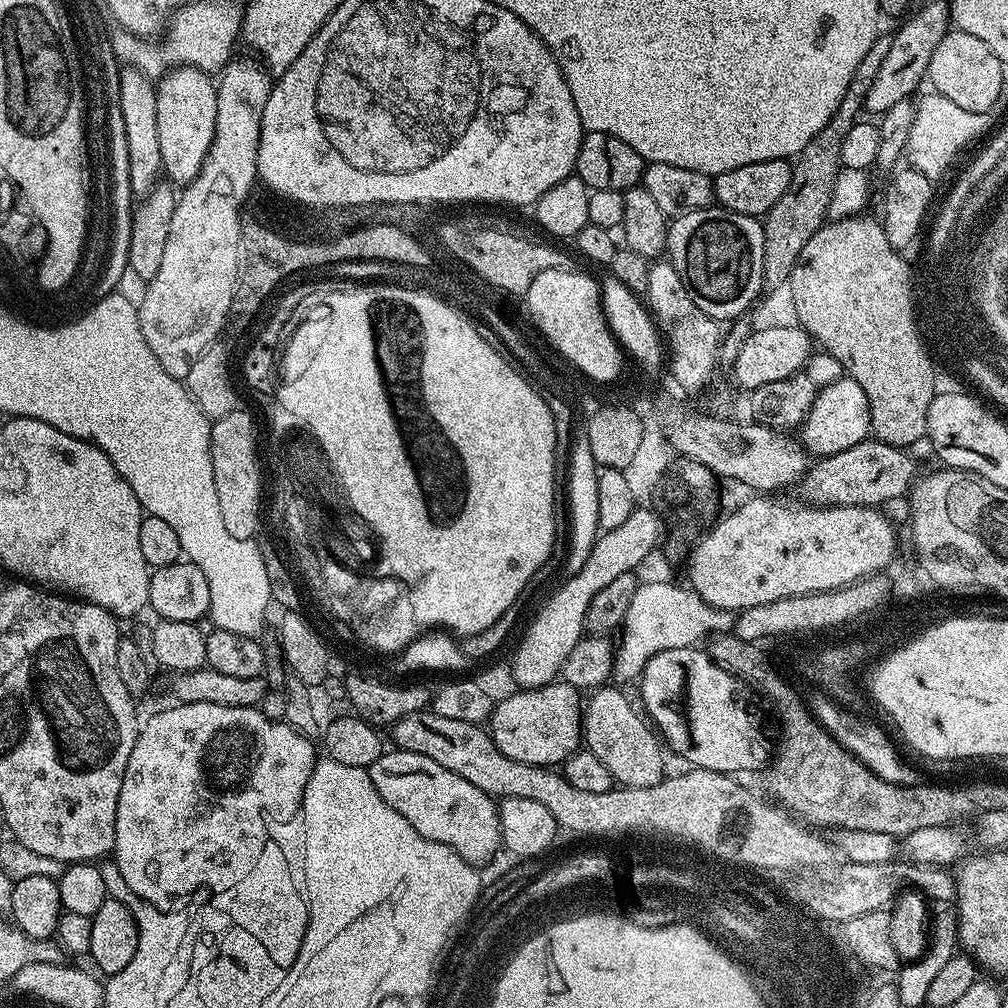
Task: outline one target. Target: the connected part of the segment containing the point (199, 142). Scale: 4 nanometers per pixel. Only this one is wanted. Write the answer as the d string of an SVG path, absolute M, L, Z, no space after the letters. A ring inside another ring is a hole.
M176 66L166 72L159 77L160 84L158 80L155 85L158 104L158 150L162 150L163 175L169 176L167 179L173 185L185 186L202 170L211 143L214 142L215 118L218 113L217 85L213 77L201 68Z

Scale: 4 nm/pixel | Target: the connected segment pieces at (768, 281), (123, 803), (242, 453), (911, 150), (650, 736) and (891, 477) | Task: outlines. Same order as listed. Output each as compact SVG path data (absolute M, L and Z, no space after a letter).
M868 50L866 57L858 62L854 78L847 84L846 94L839 103L838 110L831 116L826 127L818 132L803 147L792 164L790 187L778 202L771 207L767 216L763 217L764 245L762 246L762 270L764 283L769 289L786 283L792 279L792 271L798 262L798 254L802 254L802 246L814 238L818 229L823 228L828 213L830 198L836 176L840 172L842 139L852 126L863 119L865 113L865 96L870 92L871 83L882 66L883 56Z
M194 702L193 704L173 703L173 708L164 708L156 712L148 721L139 725L134 742L134 750L130 754L130 762L126 762L126 774L122 778L122 790L118 794L118 814L114 818L114 846L112 856L122 872L130 890L146 903L157 907L162 912L179 912L188 903L188 899L200 886L211 884L230 885L242 882L246 874L256 868L262 854L261 835L266 831L264 816L268 820L288 820L300 811L300 803L306 790L306 782L310 782L310 774L314 770L318 753L311 739L303 732L297 731L283 719L271 720L259 707L243 708L242 706L214 706L214 702Z
M238 406L230 414L215 417L211 425L210 462L214 466L214 490L218 490L222 523L230 534L234 534L234 538L253 539L262 528L260 491L264 492L266 488L265 481L260 481L262 456L256 453L256 420Z
M935 90L929 91L929 96L919 98L916 105L916 123L914 129L914 142L909 143L906 149L906 160L911 167L916 168L930 181L939 181L938 178L952 164L952 159L971 142L975 136L983 137L983 112L967 112L962 106L950 102Z
M601 686L587 697L582 708L582 744L610 770L613 781L626 788L649 788L665 779L665 745L653 725L627 700L616 686Z
M869 438L842 450L838 454L819 457L804 474L803 503L818 508L834 506L862 506L875 508L885 506L891 500L907 497L918 479L918 462L903 448L884 444L881 440Z

